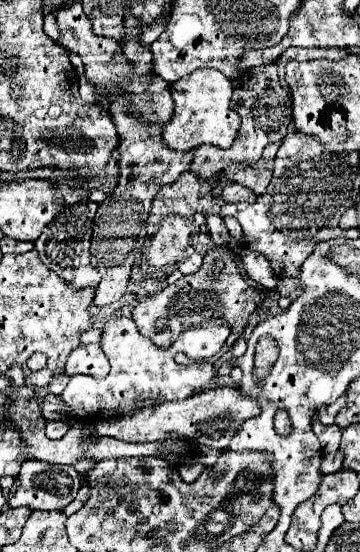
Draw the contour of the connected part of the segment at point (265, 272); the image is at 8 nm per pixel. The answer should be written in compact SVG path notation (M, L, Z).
M245 250L243 256L241 256L241 264L243 264L247 276L251 280L259 282L263 290L275 290L277 288L277 280L275 280L275 276L271 272L271 266L267 264L267 258L263 254Z

